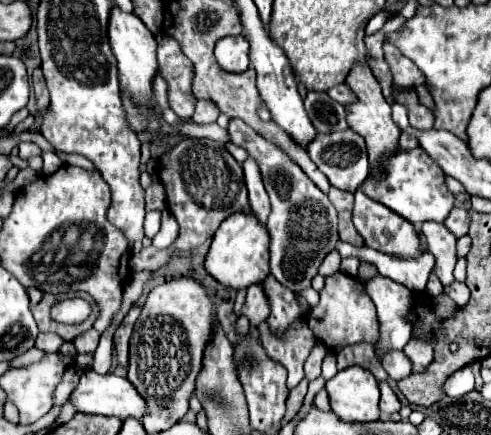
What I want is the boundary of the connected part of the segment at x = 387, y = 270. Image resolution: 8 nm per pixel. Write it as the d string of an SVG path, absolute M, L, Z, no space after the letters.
M341 240L337 242L336 249L342 258L355 256L360 261L376 264L382 276L388 276L402 286L406 286L408 290L424 290L430 270L434 268L434 258L432 254L426 252L416 260L398 260L394 256L386 256L367 246L356 248Z

